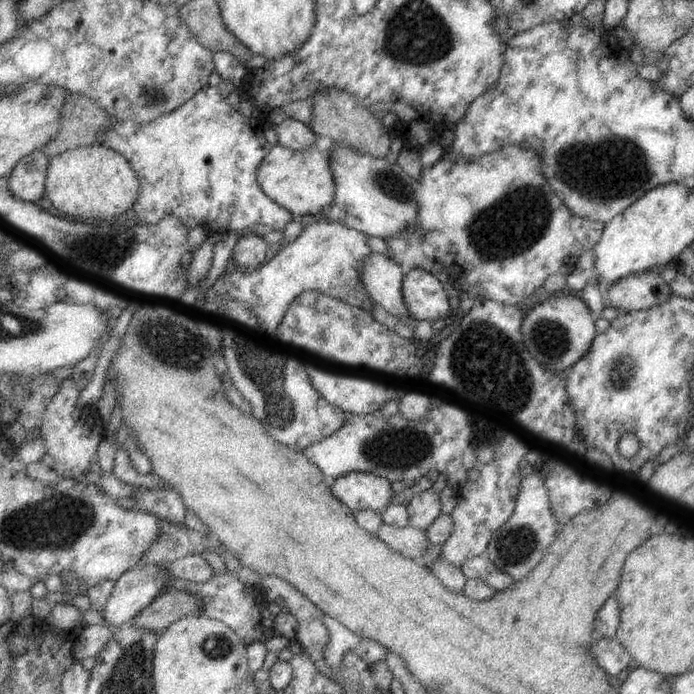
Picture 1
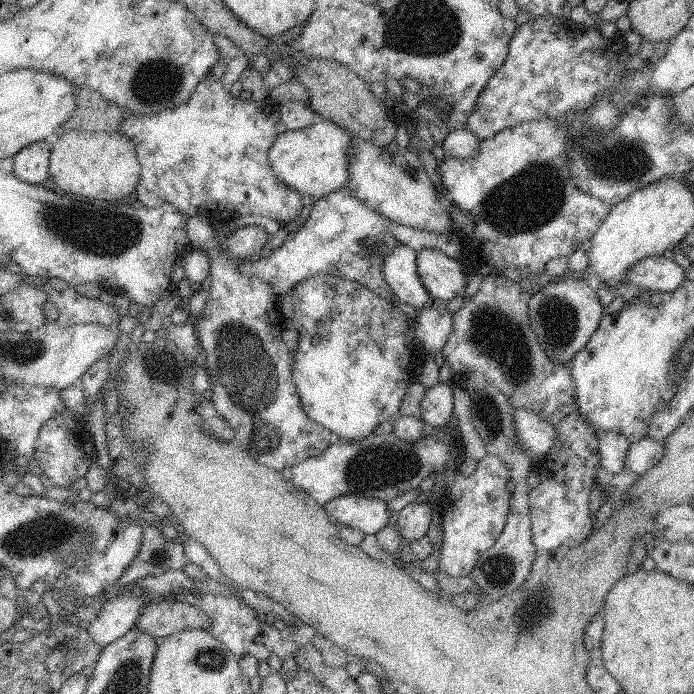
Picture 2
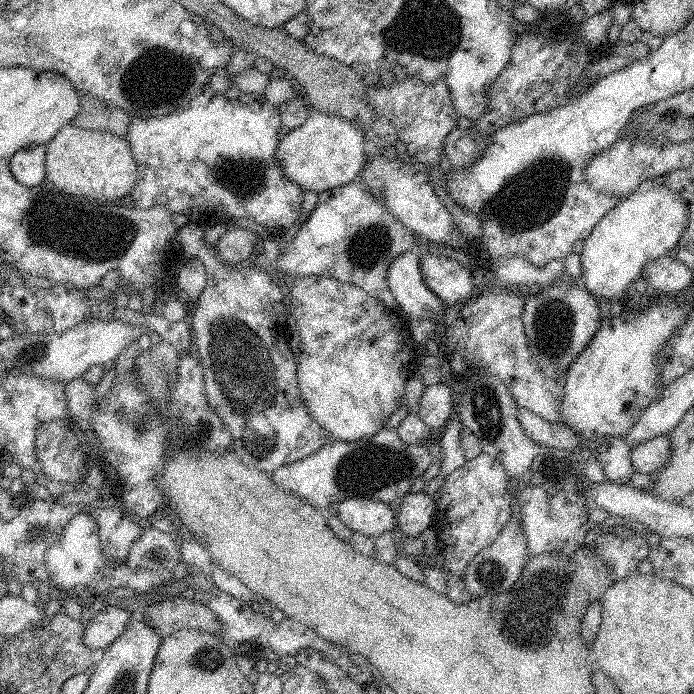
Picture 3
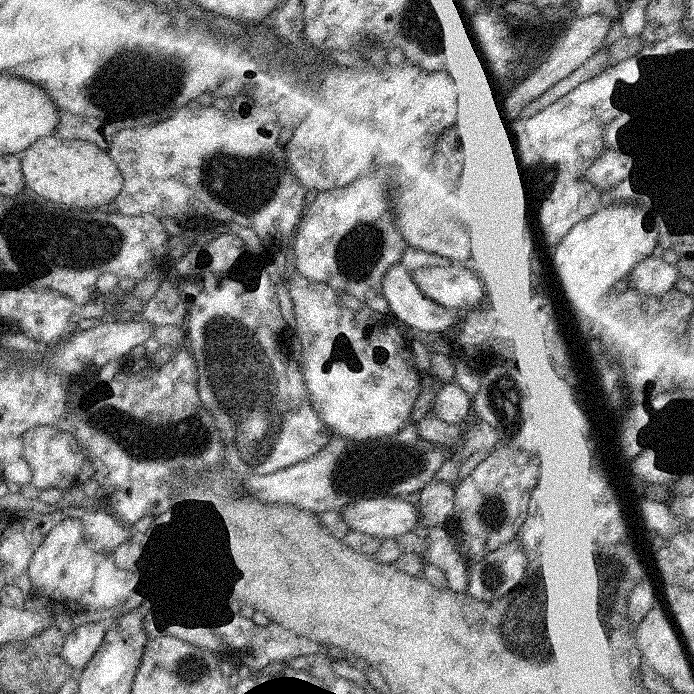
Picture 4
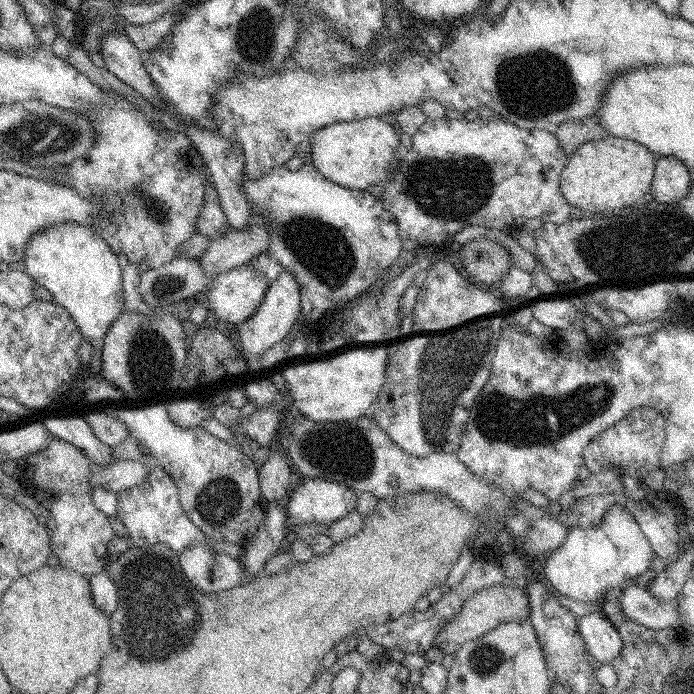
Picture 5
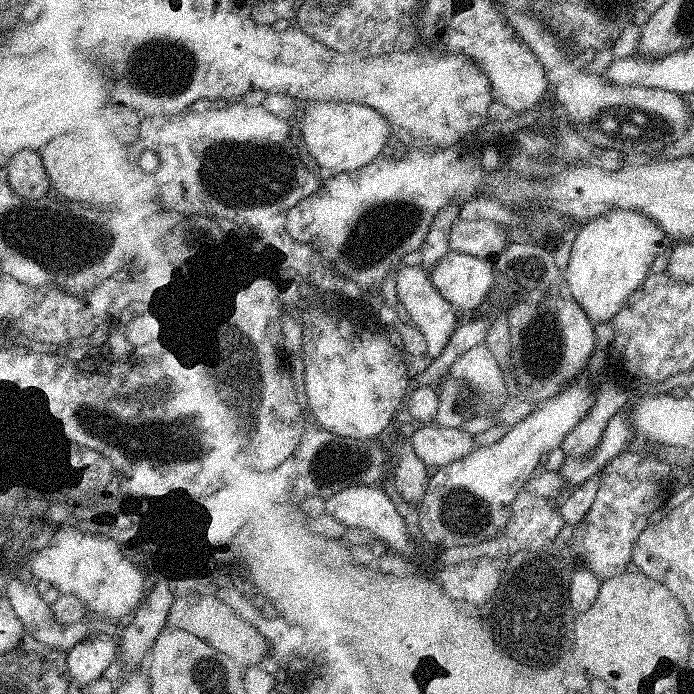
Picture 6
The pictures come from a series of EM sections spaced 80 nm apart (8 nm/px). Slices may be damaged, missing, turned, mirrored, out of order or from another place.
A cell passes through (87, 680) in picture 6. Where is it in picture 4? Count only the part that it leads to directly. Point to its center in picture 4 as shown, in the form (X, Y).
(79, 647)

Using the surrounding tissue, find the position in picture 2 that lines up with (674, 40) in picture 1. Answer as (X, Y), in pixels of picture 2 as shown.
(677, 34)

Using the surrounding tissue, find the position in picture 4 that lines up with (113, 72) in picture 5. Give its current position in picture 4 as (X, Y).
(580, 65)

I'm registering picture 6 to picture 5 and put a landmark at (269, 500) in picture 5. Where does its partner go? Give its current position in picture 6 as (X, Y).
(418, 509)

